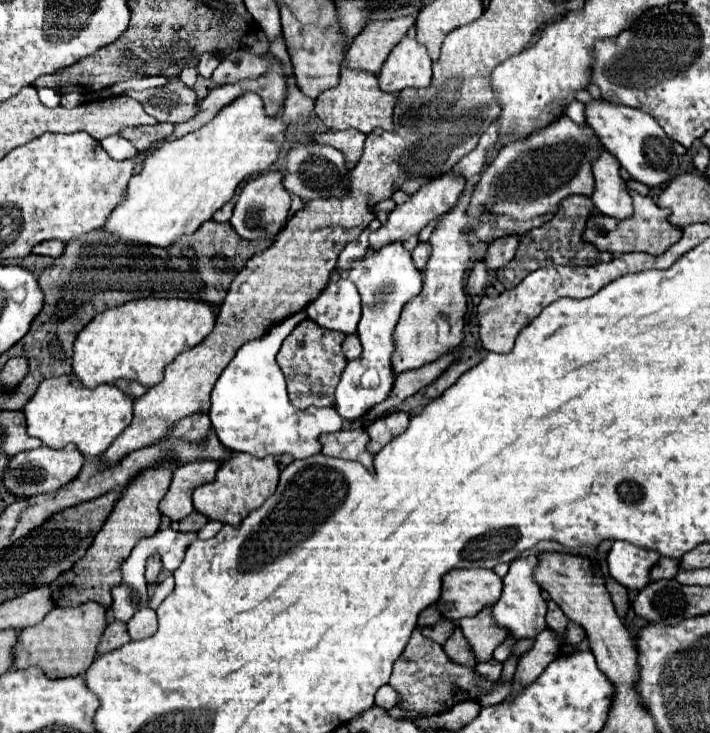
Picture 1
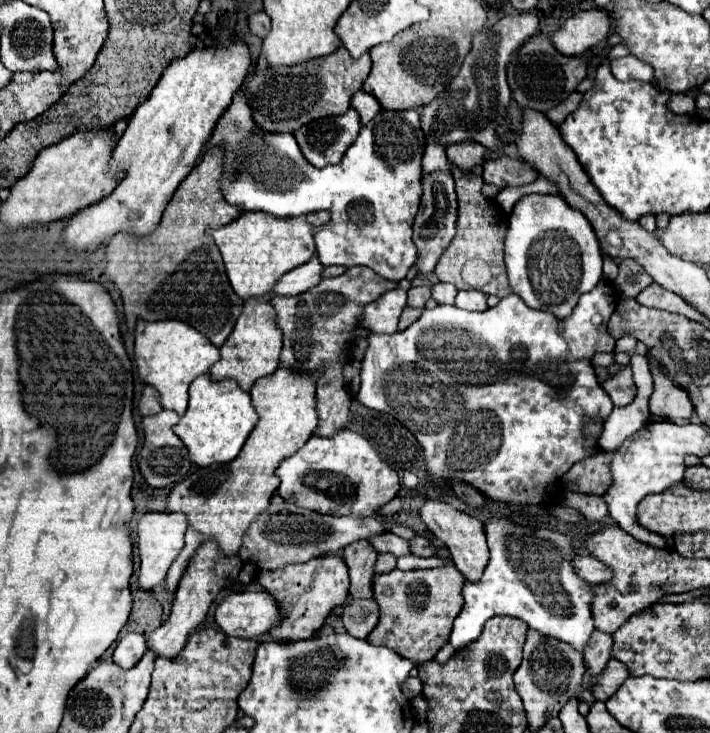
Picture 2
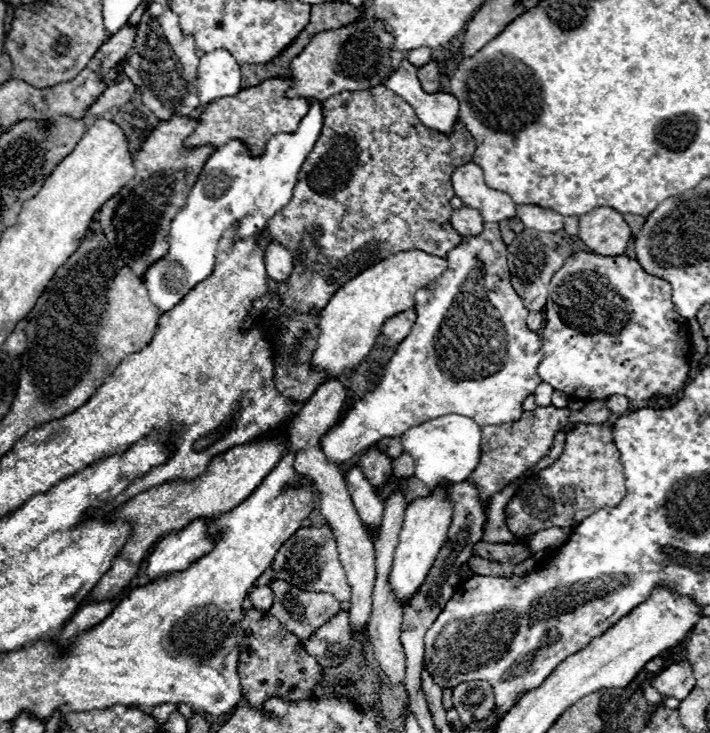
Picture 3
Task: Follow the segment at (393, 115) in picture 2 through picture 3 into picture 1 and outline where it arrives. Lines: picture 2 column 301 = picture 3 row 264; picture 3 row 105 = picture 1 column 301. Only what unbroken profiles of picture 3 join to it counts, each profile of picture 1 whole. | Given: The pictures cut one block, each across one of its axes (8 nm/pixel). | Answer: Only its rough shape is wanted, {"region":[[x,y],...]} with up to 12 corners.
{"region":[[302,310],[244,344],[212,390],[220,442],[308,458],[344,420],[290,404],[276,354]]}

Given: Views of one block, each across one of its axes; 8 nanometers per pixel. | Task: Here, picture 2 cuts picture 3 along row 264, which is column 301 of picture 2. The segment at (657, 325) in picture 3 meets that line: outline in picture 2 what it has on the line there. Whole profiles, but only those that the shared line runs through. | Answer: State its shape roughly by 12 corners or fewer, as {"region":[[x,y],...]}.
{"region":[[320,556],[256,582],[280,602],[282,642],[312,638],[346,602],[348,568]]}

